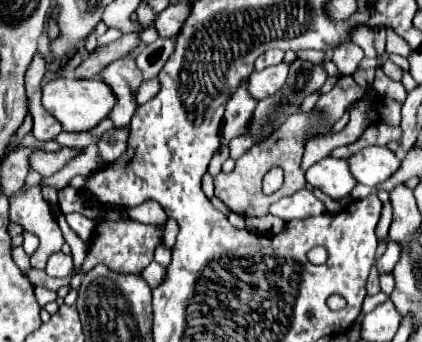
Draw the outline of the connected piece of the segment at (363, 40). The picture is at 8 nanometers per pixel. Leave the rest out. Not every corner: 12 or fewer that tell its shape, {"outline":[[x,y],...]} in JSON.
{"outline":[[367,27],[355,29],[353,43],[363,47],[365,57],[375,57],[373,31]]}

